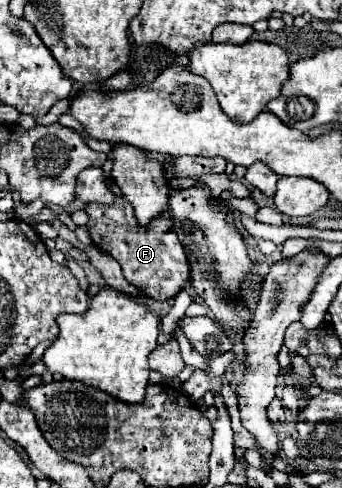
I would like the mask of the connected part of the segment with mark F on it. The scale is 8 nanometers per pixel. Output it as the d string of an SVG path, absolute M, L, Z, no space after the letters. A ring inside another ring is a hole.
M116 199L110 207L84 207L84 211L90 217L86 227L92 243L120 263L122 275L130 285L138 287L142 293L154 299L168 299L184 289L190 277L190 267L184 255L184 247L176 237L172 219L170 225L158 221L154 227L150 227L150 231L142 231L134 219L134 209L124 199ZM104 215L112 215L112 221L104 221Z

